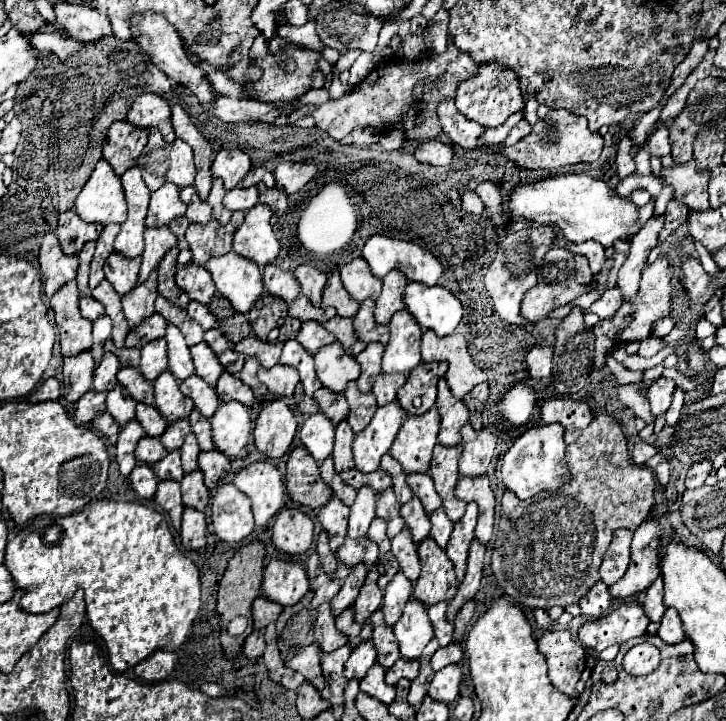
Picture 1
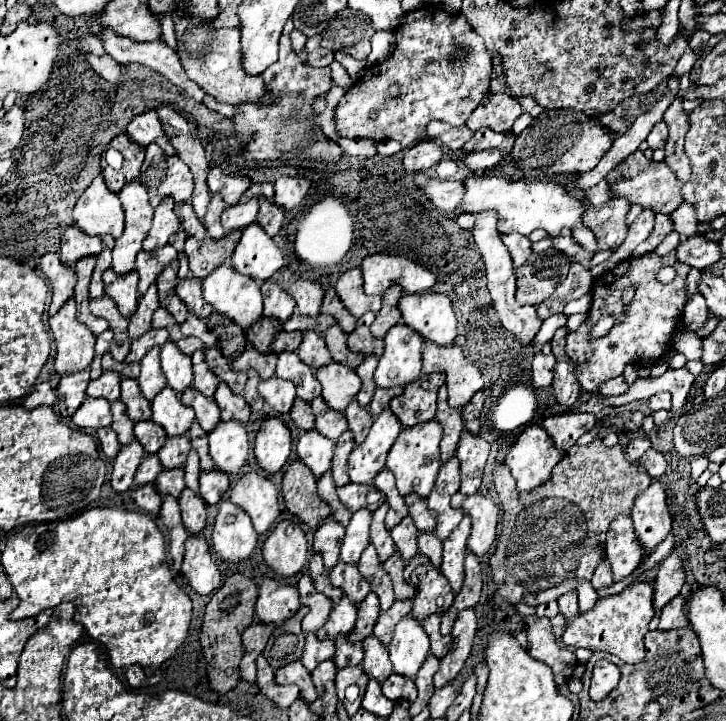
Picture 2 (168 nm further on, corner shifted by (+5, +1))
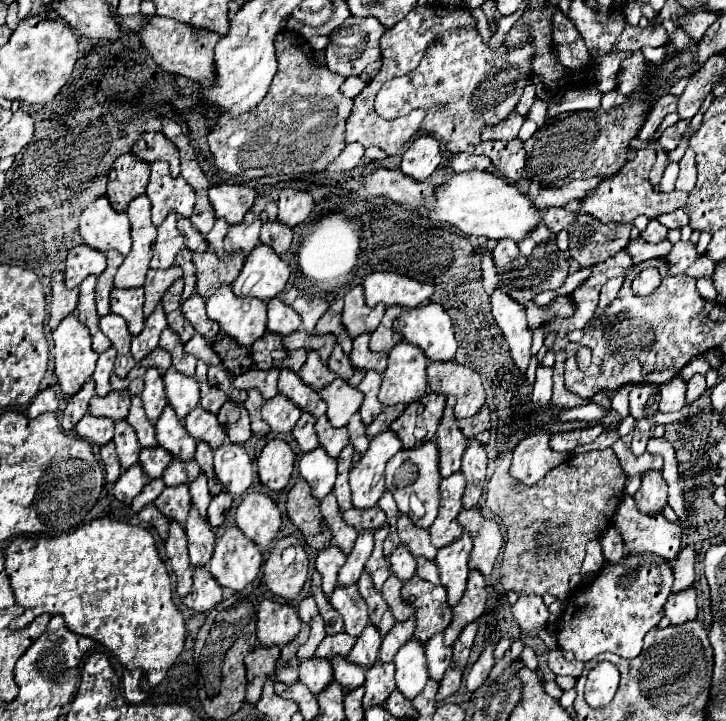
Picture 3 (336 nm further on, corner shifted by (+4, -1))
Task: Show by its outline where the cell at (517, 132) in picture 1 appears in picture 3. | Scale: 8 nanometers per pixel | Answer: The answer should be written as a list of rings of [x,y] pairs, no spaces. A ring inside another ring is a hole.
[[[454,154],[450,158],[450,166],[454,172],[472,172],[472,170],[486,170],[490,166],[490,158],[476,156],[476,154]]]

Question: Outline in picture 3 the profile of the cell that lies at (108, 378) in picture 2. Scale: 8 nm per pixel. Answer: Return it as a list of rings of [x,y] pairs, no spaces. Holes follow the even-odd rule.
[[[120,390],[120,392],[110,392],[110,396],[94,396],[90,402],[90,414],[92,416],[102,416],[110,420],[124,420],[130,410],[130,392]]]

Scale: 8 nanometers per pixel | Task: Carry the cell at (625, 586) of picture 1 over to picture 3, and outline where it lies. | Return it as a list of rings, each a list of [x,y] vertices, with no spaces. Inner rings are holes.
[[[648,470],[642,474],[642,486],[634,494],[640,512],[646,514],[660,514],[666,506],[668,498],[668,484],[662,478],[660,470]]]

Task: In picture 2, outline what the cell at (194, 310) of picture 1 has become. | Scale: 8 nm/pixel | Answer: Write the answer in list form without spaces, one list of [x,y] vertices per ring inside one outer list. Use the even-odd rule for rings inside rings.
[[[193,312],[187,316],[187,320],[181,324],[181,332],[185,334],[185,336],[197,336],[201,342],[203,342],[203,346],[213,346],[215,342],[217,342],[217,338],[215,338],[215,334],[207,328],[207,324],[201,320],[201,318],[197,318]]]

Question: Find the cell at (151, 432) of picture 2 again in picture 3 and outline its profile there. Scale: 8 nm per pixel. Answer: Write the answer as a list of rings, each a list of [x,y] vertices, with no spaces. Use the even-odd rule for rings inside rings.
[[[156,446],[156,448],[144,448],[140,452],[140,466],[144,470],[144,474],[148,476],[148,480],[156,480],[162,478],[164,470],[168,468],[168,464],[172,462],[170,452],[166,452],[164,448]]]

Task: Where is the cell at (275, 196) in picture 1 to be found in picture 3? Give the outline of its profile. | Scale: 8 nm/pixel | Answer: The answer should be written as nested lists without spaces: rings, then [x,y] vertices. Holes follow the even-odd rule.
[[[262,214],[262,230],[260,230],[260,242],[270,246],[278,256],[282,256],[292,242],[292,230],[280,222],[270,222]]]

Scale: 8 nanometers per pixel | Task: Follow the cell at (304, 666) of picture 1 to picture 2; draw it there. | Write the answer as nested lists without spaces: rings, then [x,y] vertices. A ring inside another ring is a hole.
[[[297,658],[295,662],[289,662],[287,666],[281,666],[279,670],[275,670],[275,682],[279,684],[297,684],[301,690],[301,698],[305,698],[305,702],[313,702],[317,698],[313,680],[311,680],[311,672],[301,664],[301,658]]]

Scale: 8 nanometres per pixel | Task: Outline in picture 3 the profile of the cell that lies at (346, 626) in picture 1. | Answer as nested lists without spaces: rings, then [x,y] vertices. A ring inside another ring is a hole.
[[[336,656],[332,660],[332,670],[334,670],[334,680],[342,686],[342,692],[352,692],[354,688],[362,686],[364,684],[364,668],[362,666],[354,666],[350,664],[346,658],[342,656]]]

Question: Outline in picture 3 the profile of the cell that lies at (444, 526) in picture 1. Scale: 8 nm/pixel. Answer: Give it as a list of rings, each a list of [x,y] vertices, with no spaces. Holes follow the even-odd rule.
[[[418,558],[418,570],[416,574],[422,578],[422,580],[428,580],[430,584],[438,586],[440,584],[440,576],[438,576],[438,568],[434,562],[426,560],[426,558]]]

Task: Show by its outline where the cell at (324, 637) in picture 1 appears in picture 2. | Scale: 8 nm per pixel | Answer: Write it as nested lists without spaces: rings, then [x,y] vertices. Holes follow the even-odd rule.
[[[307,634],[301,662],[313,672],[319,662],[333,658],[333,654],[335,654],[335,642],[333,640],[319,640],[317,634]]]

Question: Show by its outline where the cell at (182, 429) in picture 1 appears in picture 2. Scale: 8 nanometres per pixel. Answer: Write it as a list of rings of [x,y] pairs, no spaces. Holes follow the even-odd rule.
[[[181,434],[181,438],[167,438],[165,446],[157,452],[163,468],[183,466],[187,452],[191,450],[191,440],[187,434]]]

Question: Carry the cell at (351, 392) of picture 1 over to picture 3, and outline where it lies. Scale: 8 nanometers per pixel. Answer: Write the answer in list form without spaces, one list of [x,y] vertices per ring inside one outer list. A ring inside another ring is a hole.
[[[354,414],[352,418],[350,418],[350,422],[348,422],[348,432],[350,432],[350,442],[352,442],[352,446],[354,446],[354,464],[362,458],[362,454],[368,450],[368,444],[370,444],[370,440],[368,440],[368,436],[366,436],[366,426],[362,424],[362,420],[360,420],[360,416],[358,414]]]

